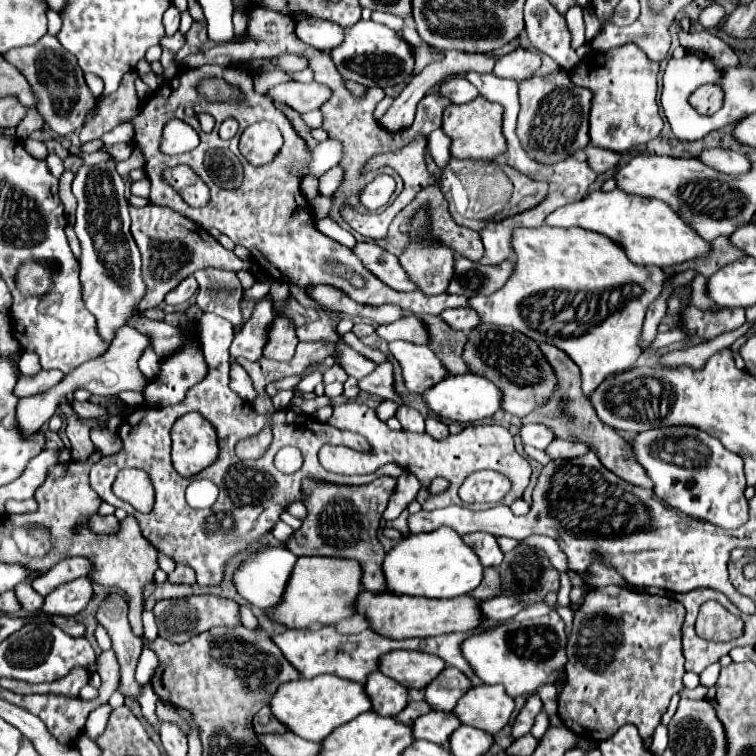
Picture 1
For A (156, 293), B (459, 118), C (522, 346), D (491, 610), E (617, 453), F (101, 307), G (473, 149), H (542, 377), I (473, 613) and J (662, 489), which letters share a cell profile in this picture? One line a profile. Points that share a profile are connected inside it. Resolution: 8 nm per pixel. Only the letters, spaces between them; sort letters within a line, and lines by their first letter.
A
B G
C H
D
E
F
I
J

